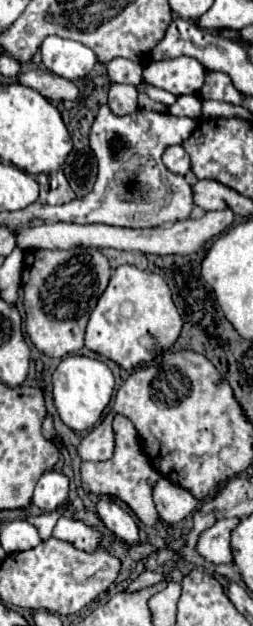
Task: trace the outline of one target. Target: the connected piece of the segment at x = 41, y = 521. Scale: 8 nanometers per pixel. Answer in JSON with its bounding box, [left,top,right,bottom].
[28,502,71,540]

